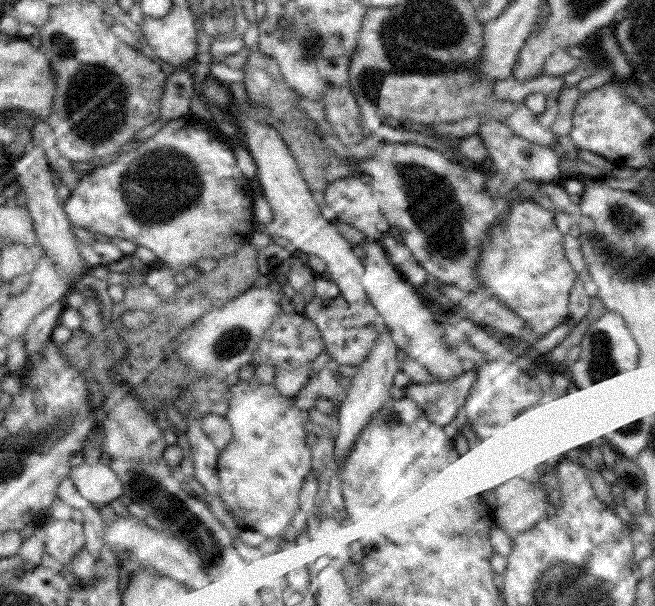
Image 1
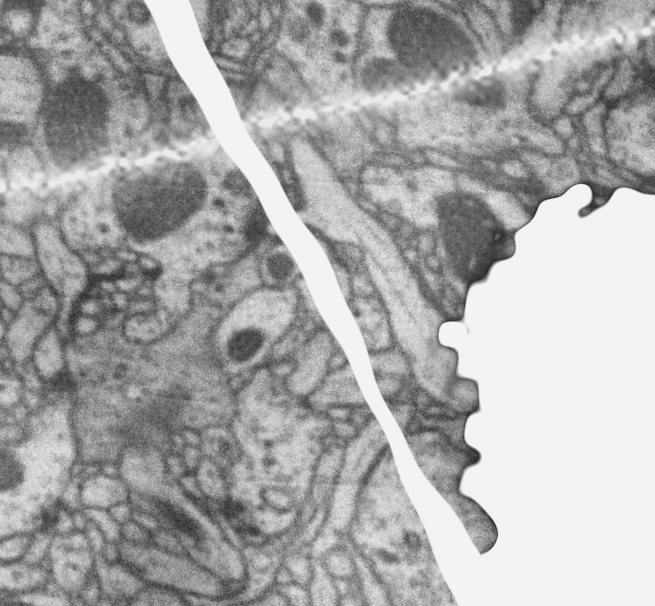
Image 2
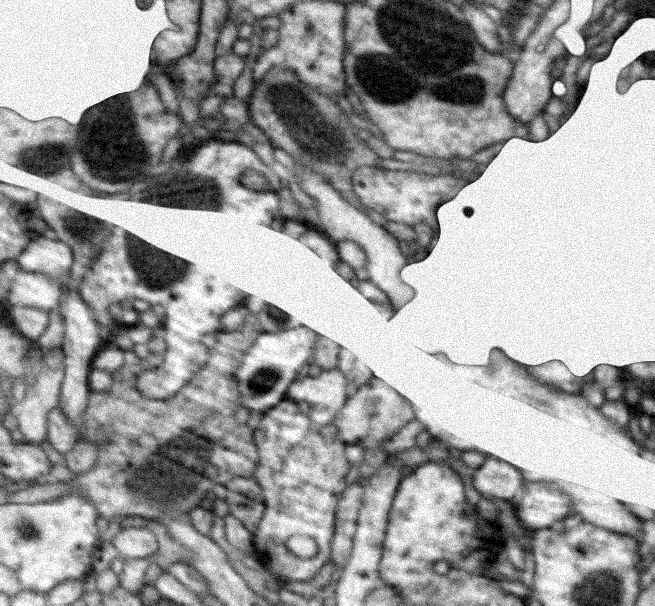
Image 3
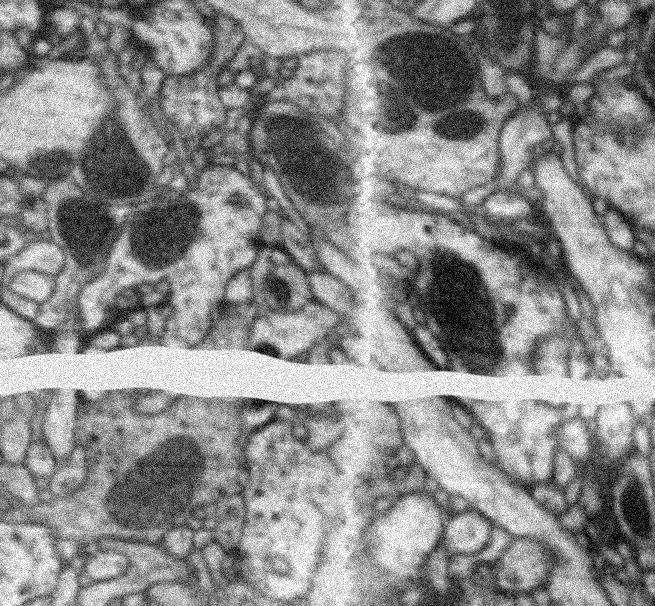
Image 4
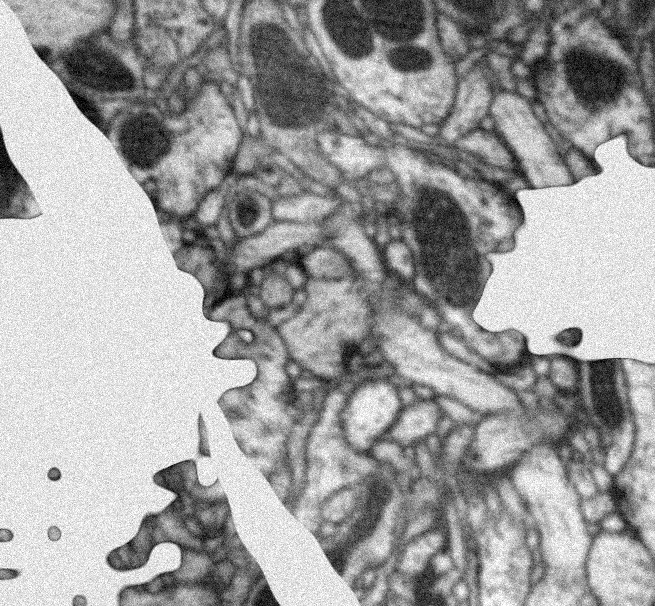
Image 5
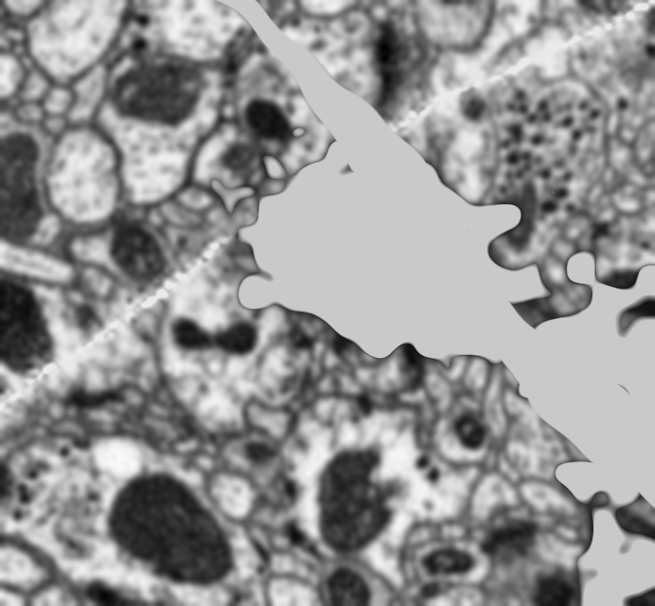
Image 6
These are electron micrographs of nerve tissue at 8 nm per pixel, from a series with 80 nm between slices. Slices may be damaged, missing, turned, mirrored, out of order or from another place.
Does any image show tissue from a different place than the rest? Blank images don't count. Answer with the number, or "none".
6

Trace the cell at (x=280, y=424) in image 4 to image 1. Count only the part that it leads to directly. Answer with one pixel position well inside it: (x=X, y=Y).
(x=258, y=478)

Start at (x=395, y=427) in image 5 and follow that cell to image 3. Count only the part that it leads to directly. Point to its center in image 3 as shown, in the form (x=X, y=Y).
(x=498, y=479)

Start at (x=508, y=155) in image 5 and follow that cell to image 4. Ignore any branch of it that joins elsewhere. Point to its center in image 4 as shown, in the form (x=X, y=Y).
(x=510, y=205)

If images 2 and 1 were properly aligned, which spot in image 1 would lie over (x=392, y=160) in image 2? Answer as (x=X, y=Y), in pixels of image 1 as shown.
(x=359, y=172)

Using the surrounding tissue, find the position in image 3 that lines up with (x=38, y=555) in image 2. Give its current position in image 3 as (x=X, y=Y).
(x=84, y=605)

